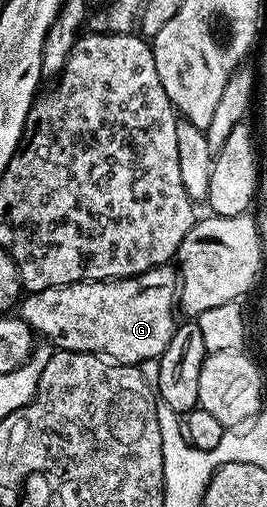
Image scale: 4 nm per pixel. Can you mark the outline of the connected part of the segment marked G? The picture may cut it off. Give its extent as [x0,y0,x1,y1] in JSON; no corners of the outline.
[20,264,180,366]

